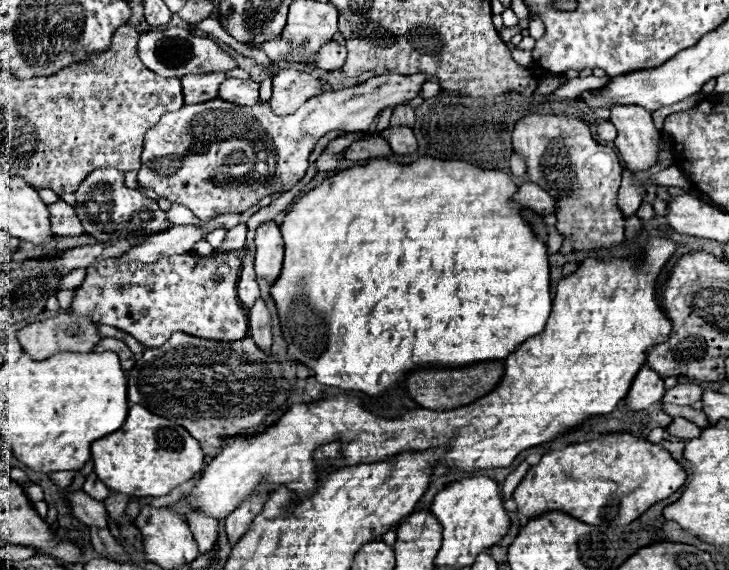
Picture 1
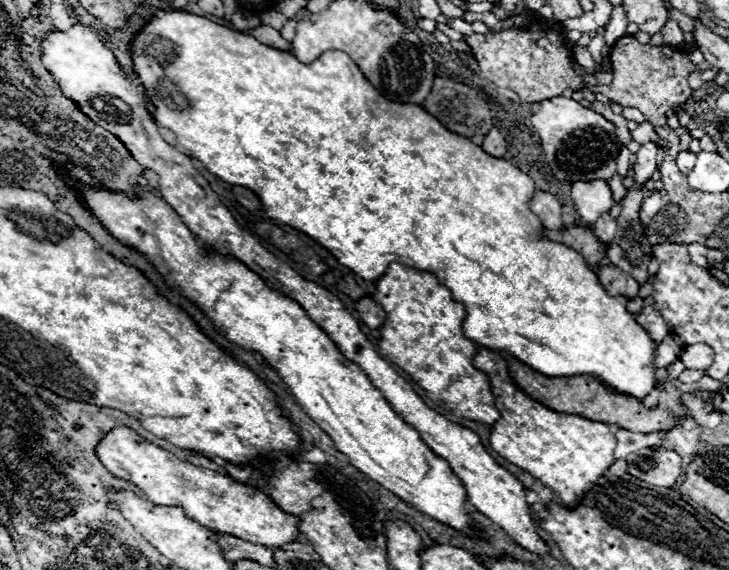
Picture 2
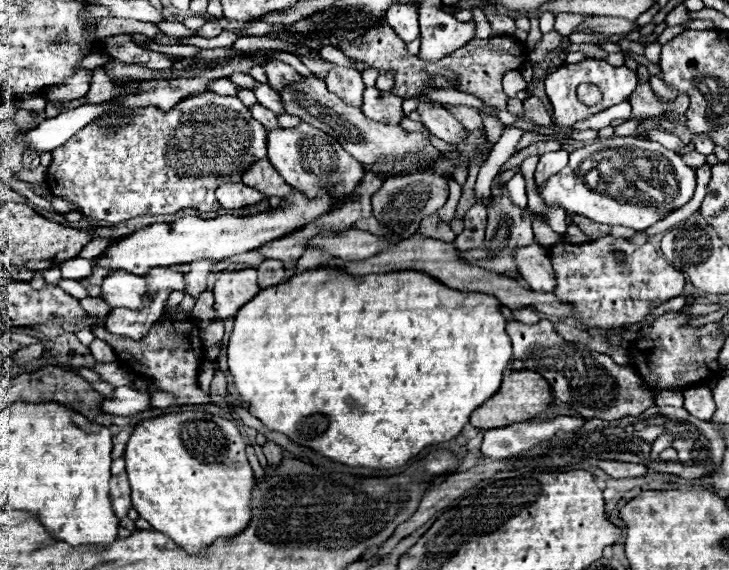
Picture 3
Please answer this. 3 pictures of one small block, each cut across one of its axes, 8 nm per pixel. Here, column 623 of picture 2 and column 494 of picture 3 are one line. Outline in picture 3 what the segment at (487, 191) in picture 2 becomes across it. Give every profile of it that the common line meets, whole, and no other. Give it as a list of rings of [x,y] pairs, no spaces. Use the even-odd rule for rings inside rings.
[[[312,268],[290,280],[268,286],[254,296],[240,312],[234,316],[234,330],[228,342],[228,366],[234,386],[244,402],[252,404],[252,416],[256,416],[268,430],[282,432],[290,440],[308,446],[310,450],[328,456],[336,462],[348,466],[368,466],[368,468],[396,468],[404,466],[426,446],[448,442],[458,436],[468,424],[470,414],[482,406],[490,396],[494,396],[502,382],[502,372],[512,358],[512,344],[506,334],[506,318],[502,316],[500,302],[488,294],[460,292],[444,288],[438,280],[422,272],[388,272],[388,274],[368,274],[350,276],[344,270]]]

